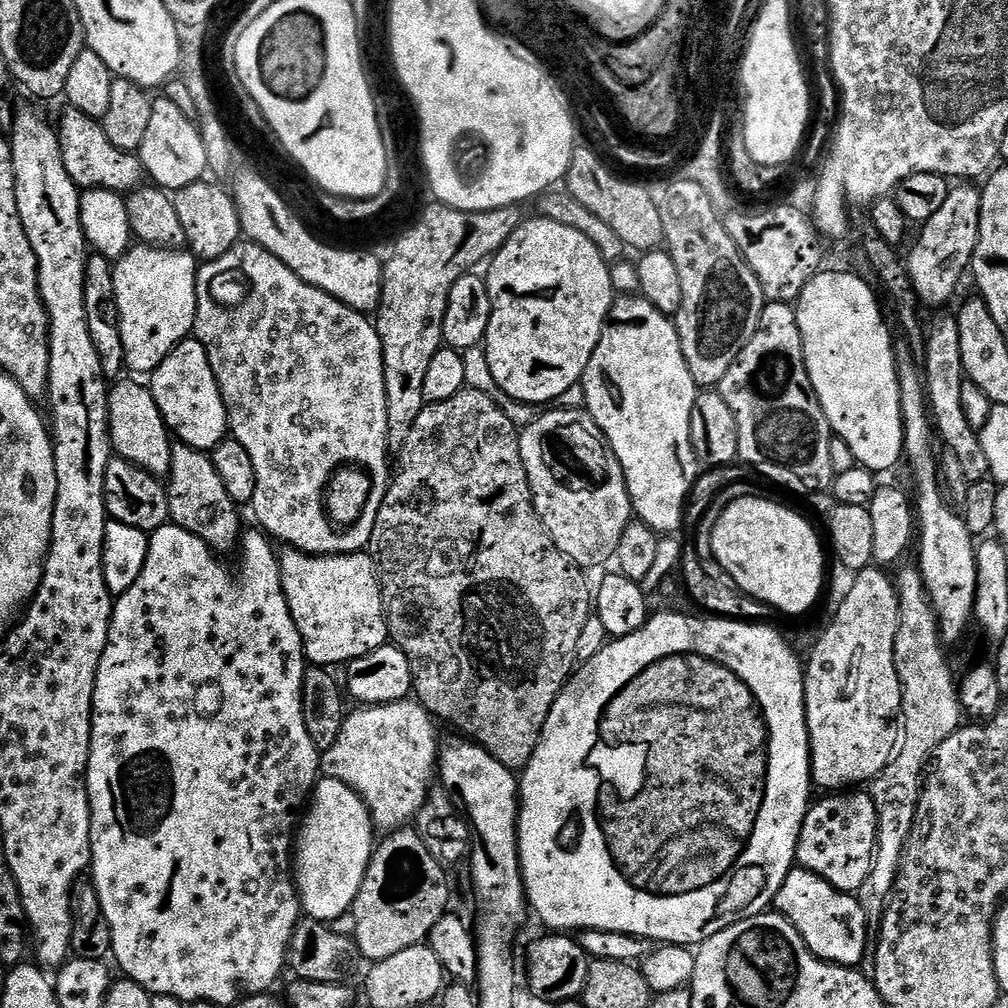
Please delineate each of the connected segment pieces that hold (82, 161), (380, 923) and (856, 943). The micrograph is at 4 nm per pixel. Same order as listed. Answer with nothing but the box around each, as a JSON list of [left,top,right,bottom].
[[58,106,142,194],[351,827,452,962],[774,866,870,968]]

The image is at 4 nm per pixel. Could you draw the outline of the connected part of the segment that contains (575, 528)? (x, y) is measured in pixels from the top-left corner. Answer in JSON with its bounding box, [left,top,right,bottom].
[519,408,634,570]

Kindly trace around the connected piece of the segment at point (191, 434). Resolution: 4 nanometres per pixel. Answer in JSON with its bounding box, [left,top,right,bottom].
[150,338,229,453]

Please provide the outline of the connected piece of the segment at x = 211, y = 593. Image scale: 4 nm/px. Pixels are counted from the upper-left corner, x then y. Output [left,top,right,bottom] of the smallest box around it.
[87,522,322,1006]

